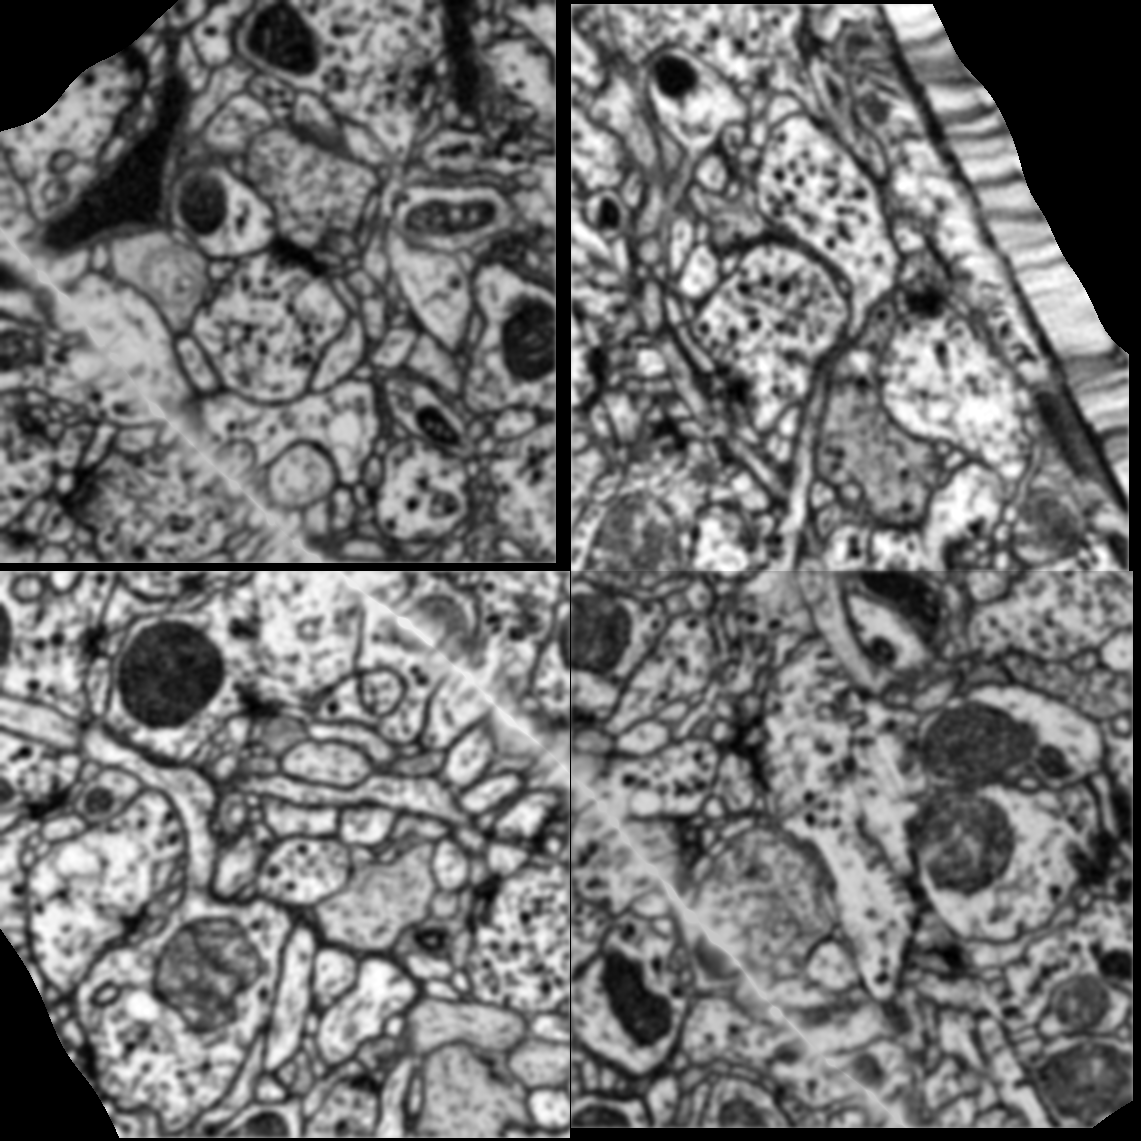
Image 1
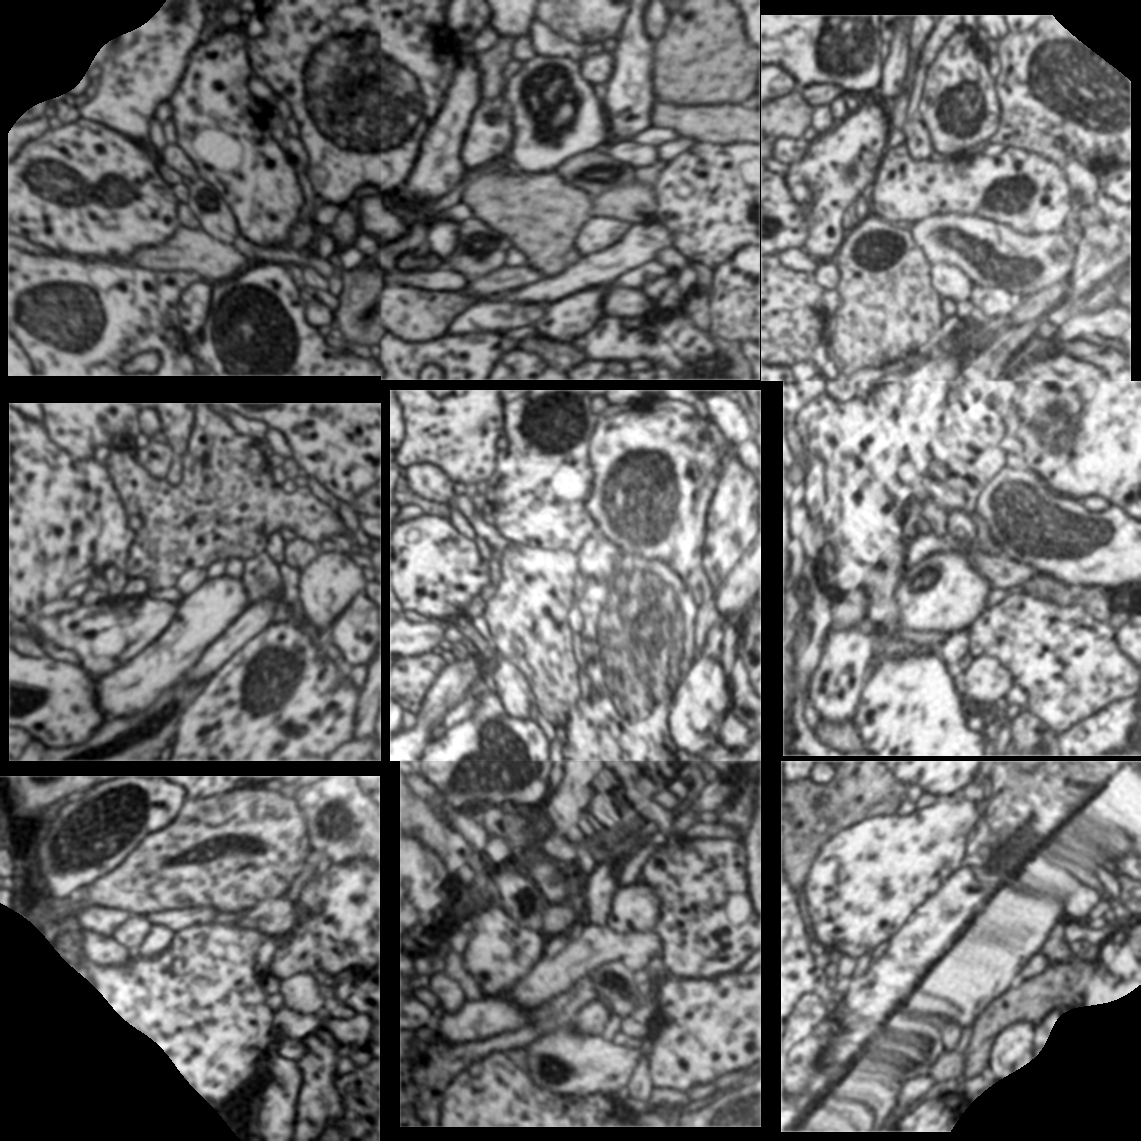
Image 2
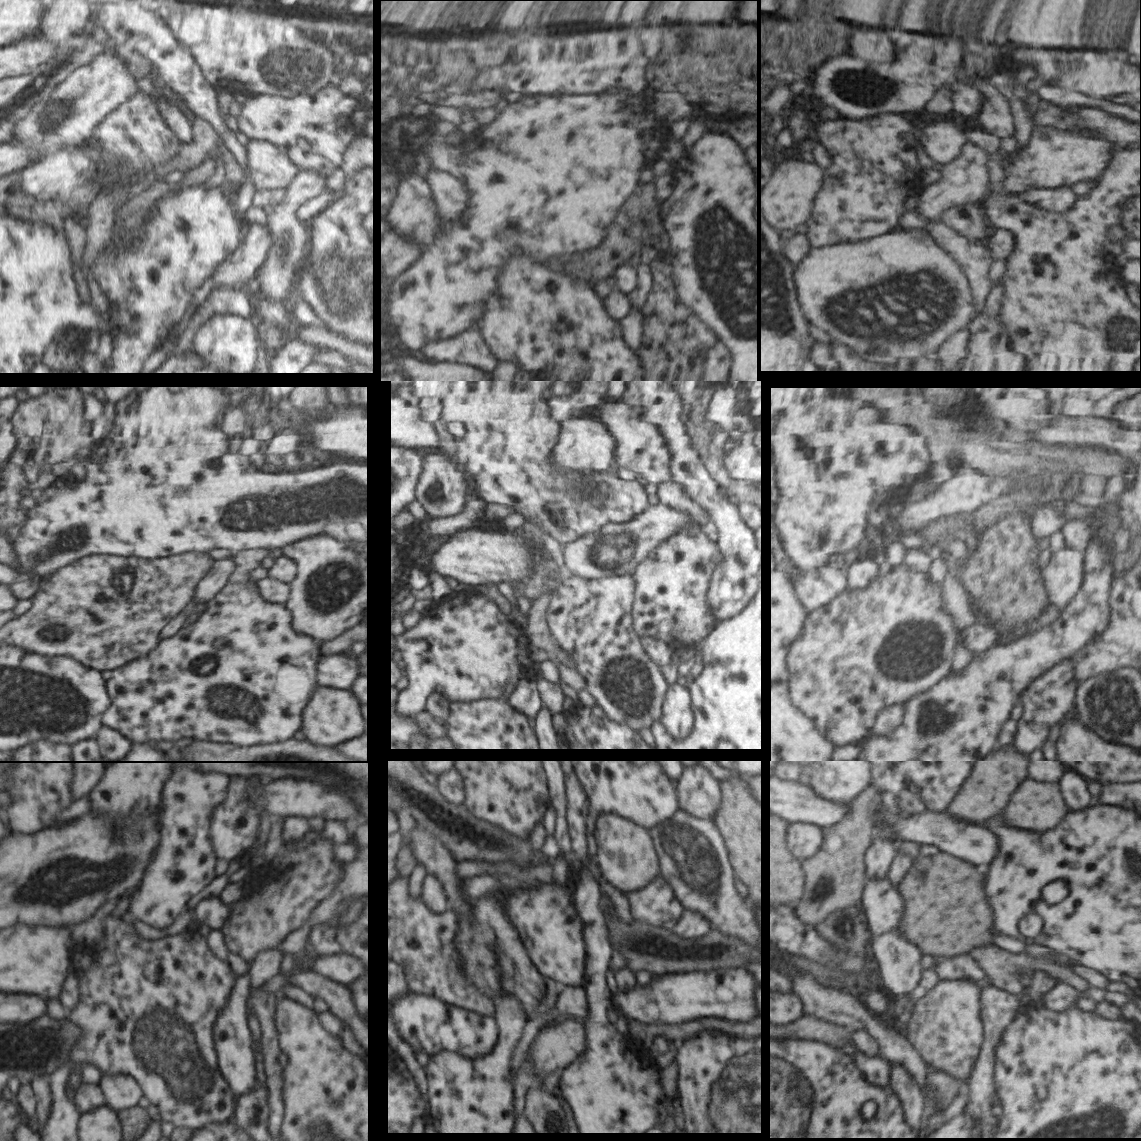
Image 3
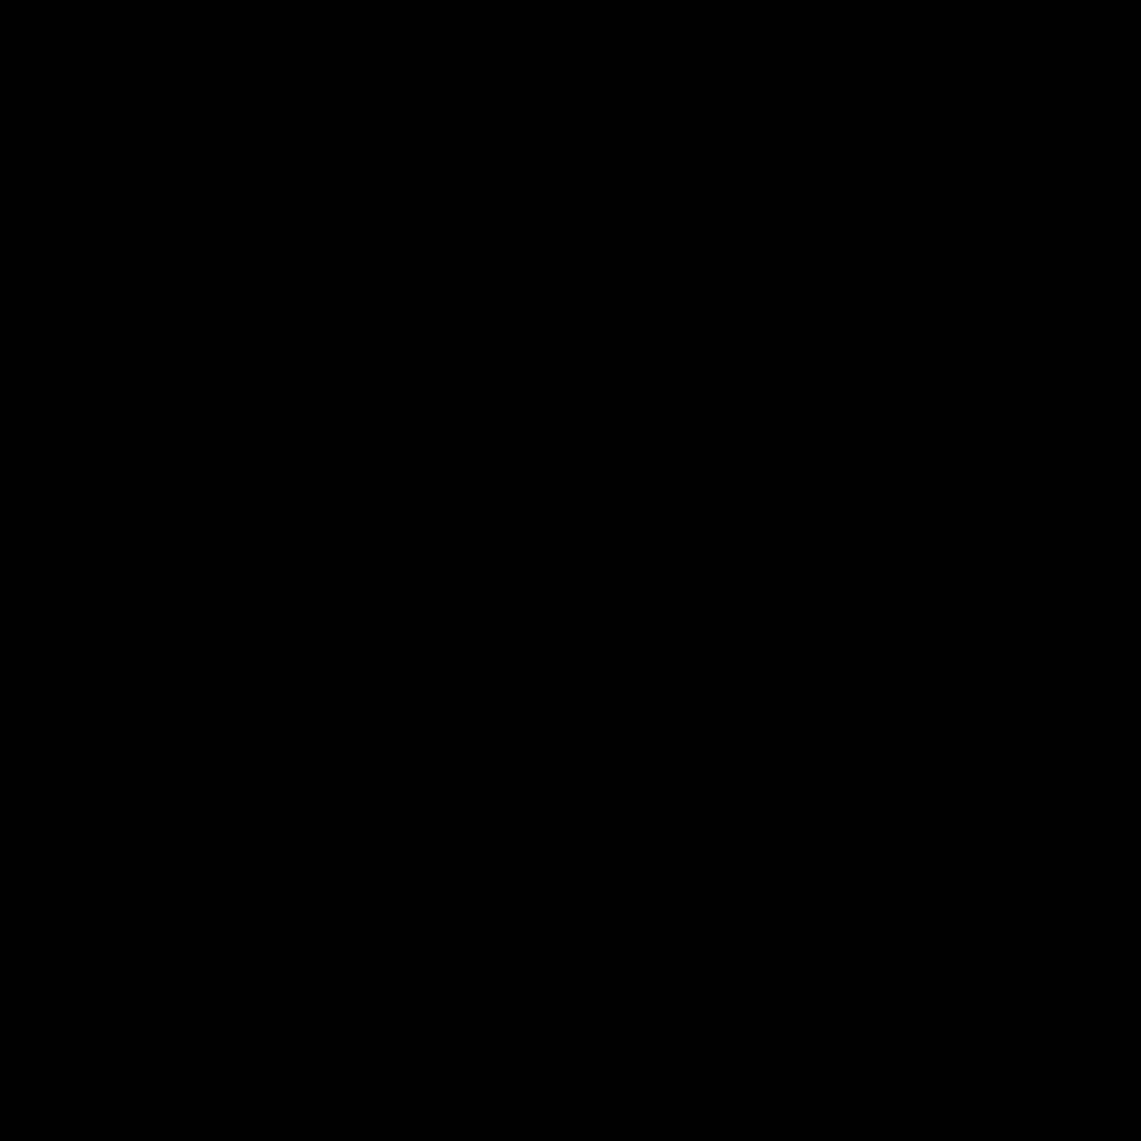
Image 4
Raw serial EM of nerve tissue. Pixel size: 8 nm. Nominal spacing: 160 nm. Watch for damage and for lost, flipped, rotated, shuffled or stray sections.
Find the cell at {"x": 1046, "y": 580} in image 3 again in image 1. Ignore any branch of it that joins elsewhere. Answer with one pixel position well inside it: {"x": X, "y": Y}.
{"x": 831, "y": 966}

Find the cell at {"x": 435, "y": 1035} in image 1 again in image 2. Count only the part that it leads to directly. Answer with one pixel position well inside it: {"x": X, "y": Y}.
{"x": 727, "y": 125}

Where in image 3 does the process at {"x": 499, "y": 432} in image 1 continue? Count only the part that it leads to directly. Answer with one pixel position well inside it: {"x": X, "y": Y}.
{"x": 442, "y": 490}

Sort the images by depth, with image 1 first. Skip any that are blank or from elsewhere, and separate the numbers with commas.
1, 2, 3

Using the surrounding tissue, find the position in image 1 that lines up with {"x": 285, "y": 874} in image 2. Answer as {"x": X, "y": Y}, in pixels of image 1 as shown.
{"x": 392, "y": 179}

